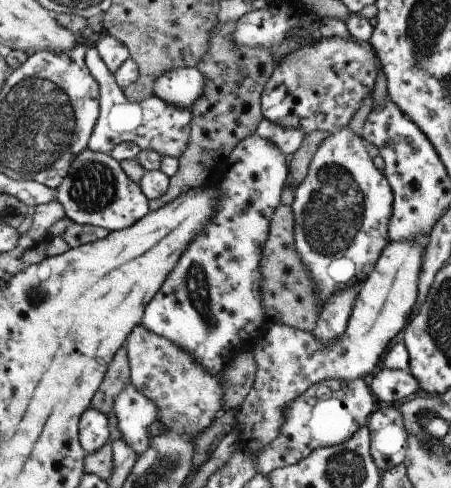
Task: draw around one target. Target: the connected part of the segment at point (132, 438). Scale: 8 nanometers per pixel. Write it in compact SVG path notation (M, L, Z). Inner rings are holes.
M132 384L115 398L113 404L117 428L122 432L122 440L128 443L140 456L151 445L148 426L158 420L156 405L148 400Z

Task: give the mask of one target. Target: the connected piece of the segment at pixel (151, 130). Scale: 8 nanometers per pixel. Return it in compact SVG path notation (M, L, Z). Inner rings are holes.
M95 46L85 54L85 63L92 76L99 84L99 117L87 147L90 150L109 153L116 145L123 142L135 142L141 149L152 149L162 157L179 159L187 147L191 133L192 109L178 108L165 103L155 94L140 102L128 100L123 88L118 86L113 72L100 58Z

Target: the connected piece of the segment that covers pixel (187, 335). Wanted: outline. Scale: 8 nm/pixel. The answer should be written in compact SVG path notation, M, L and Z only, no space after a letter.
M256 134L250 135L248 138L242 140L242 142L239 142L236 148L226 157L226 162L224 162L222 166L225 171L224 176L220 178L220 182L217 184L219 197L217 198L213 215L200 229L200 232L197 232L197 235L191 240L191 243L184 249L176 266L170 271L168 278L162 283L156 296L147 304L141 320L141 324L148 330L165 336L174 344L180 345L183 351L188 351L198 364L201 364L214 376L226 368L232 358L242 352L242 348L252 348L256 340L260 339L267 330L264 305L261 299L261 279L263 278L261 275L261 256L269 235L271 216L273 215L273 210L281 204L281 193L284 191L284 182L286 182L289 172L288 159L283 155L283 152L279 148L274 147L273 143L268 139L260 138Z

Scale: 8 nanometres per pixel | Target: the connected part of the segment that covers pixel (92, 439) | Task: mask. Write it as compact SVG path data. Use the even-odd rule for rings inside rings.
M91 406L88 407L79 422L79 441L88 455L110 442L109 432L107 416Z

